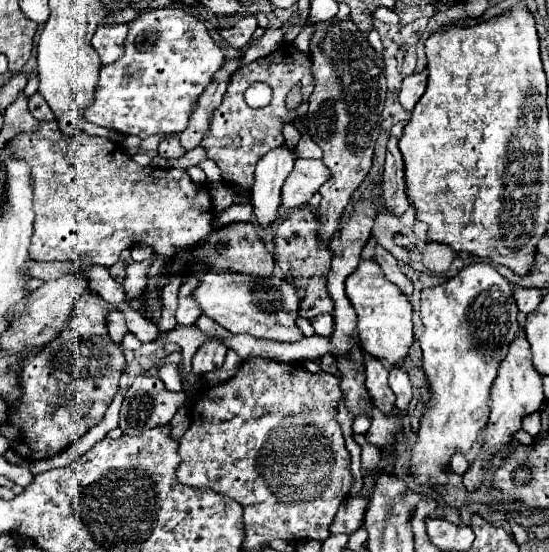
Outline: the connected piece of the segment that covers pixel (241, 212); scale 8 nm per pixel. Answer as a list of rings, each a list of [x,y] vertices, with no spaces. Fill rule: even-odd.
[[[239,203],[239,205],[231,205],[227,211],[221,213],[221,217],[215,219],[215,227],[227,225],[231,221],[251,221],[251,205],[249,203]]]

